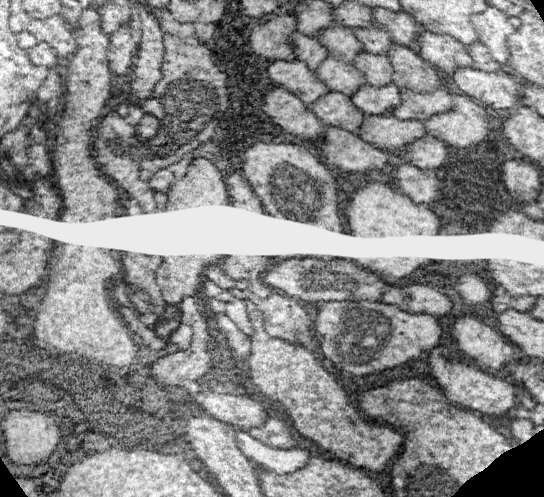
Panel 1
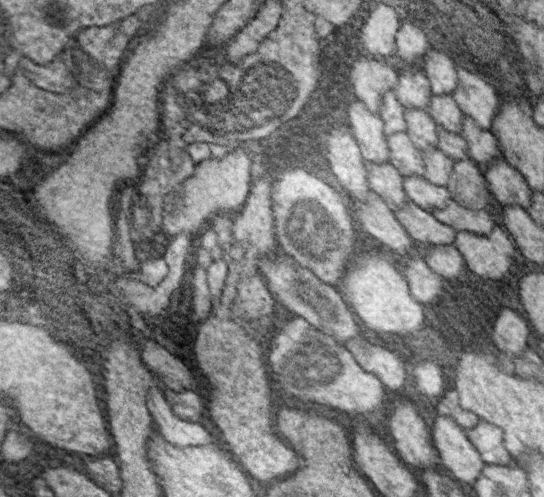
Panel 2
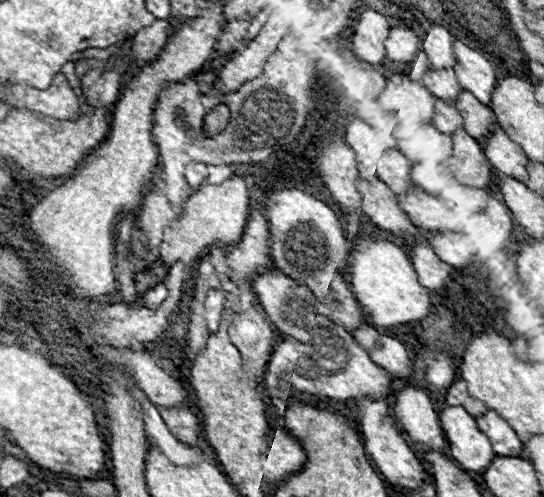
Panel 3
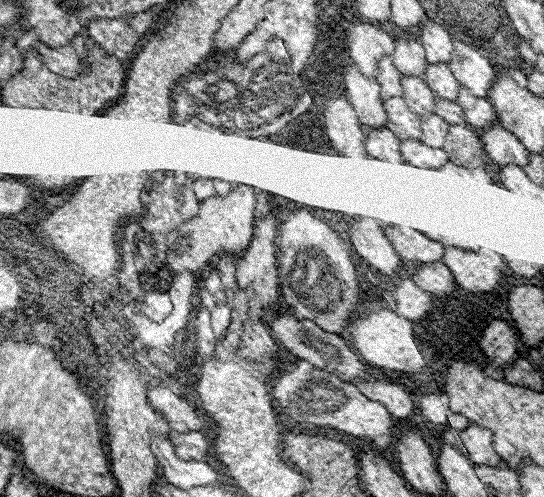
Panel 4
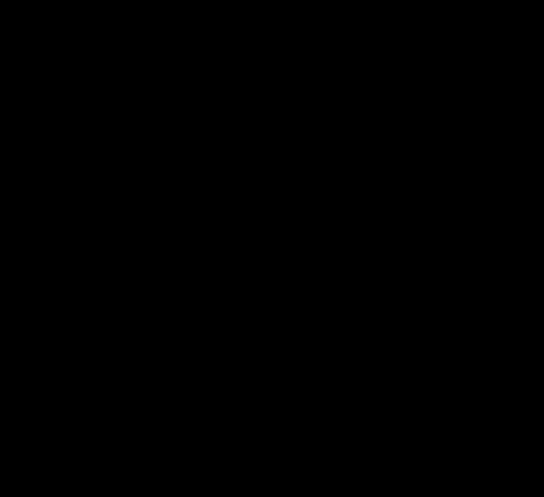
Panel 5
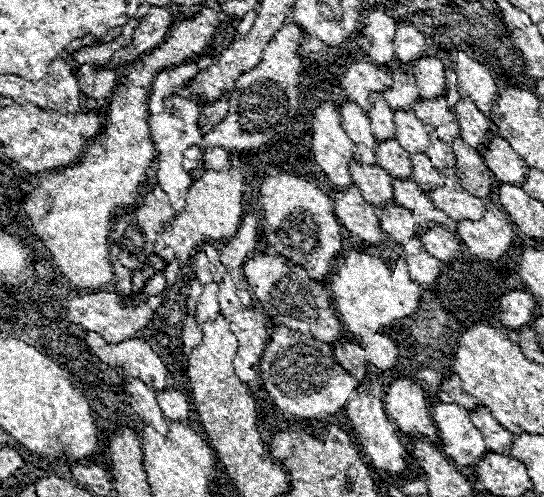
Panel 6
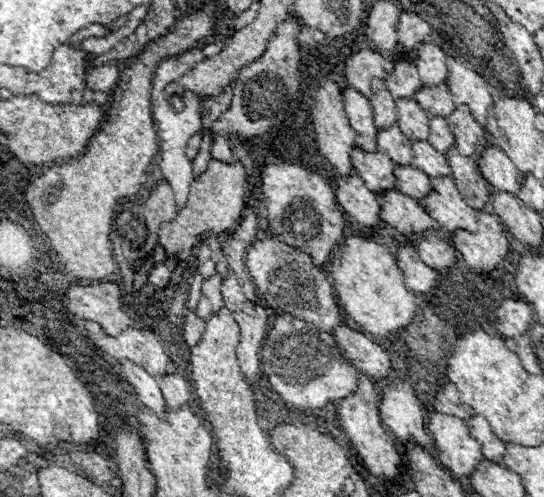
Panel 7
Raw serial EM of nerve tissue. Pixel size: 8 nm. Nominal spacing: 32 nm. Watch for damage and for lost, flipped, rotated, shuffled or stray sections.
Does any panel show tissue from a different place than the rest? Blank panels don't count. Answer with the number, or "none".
none

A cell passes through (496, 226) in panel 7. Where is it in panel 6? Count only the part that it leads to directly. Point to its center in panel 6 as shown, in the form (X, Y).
(489, 239)

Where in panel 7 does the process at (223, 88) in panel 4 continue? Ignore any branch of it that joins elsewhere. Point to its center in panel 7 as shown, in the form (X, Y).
(214, 108)

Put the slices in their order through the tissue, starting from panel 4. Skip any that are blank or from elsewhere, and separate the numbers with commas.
4, 2, 1, 3, 6, 7

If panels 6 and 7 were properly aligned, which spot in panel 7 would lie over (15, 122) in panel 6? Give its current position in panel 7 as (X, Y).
(18, 111)

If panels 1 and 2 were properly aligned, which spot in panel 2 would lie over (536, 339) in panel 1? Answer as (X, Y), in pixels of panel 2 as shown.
(458, 455)

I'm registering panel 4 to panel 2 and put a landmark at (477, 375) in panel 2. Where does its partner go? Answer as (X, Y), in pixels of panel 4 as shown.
(466, 380)

